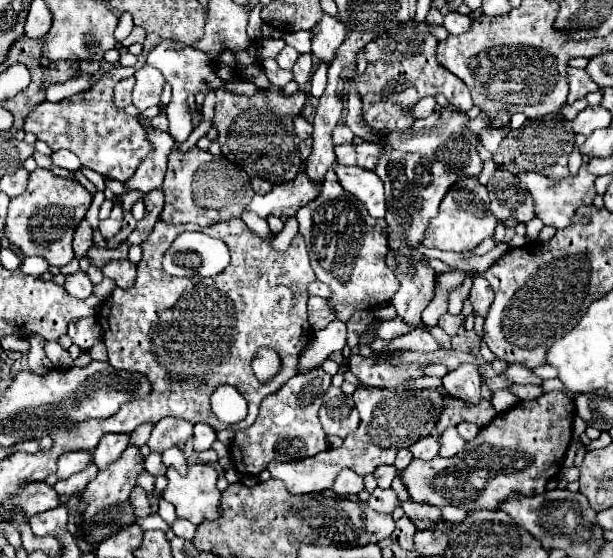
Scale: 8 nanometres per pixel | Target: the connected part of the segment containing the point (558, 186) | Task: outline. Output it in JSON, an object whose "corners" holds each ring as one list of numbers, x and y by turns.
{"corners":[[582,156,584,164,580,166,578,174,570,174,566,176,564,180,550,180,546,176,536,173,534,171,522,172,518,174,521,182,524,182,526,189,530,192,534,200,535,214,538,214,538,218,544,222,544,226,552,226,552,228,566,228,570,222,572,222,572,216,576,212,576,208,580,208,582,204,592,204,594,196,596,196,596,190,594,190,594,174,590,174,586,170,590,158]]}

